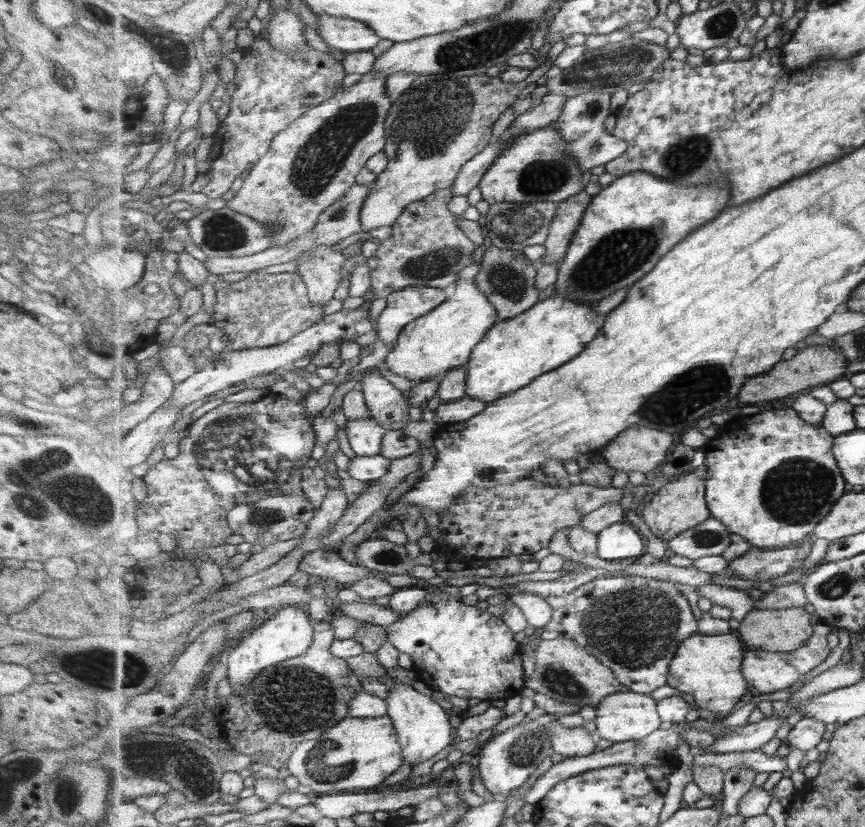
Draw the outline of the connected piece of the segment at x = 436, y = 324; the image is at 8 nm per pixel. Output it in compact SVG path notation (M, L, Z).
M474 277L459 280L457 292L451 300L447 300L443 306L438 306L425 316L416 318L410 322L399 335L393 350L385 353L385 363L391 373L395 373L408 379L412 384L421 384L429 380L429 376L437 376L443 372L451 371L455 367L467 365L474 348L486 337L486 334L500 321L497 309L491 304L488 296L477 286Z

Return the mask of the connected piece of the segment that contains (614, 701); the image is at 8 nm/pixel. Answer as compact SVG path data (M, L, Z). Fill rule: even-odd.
M630 690L607 696L595 710L597 714L592 727L598 736L613 743L641 740L663 727L657 700L649 695L638 694Z

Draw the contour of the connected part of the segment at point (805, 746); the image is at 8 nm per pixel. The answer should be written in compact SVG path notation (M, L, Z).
M802 718L789 731L785 738L785 743L790 748L798 748L809 752L813 748L825 746L823 734L827 732L824 722L819 722L816 718Z

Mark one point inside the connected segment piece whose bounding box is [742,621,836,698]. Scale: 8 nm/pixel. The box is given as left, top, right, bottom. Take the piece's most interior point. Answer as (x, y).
(769, 672)

